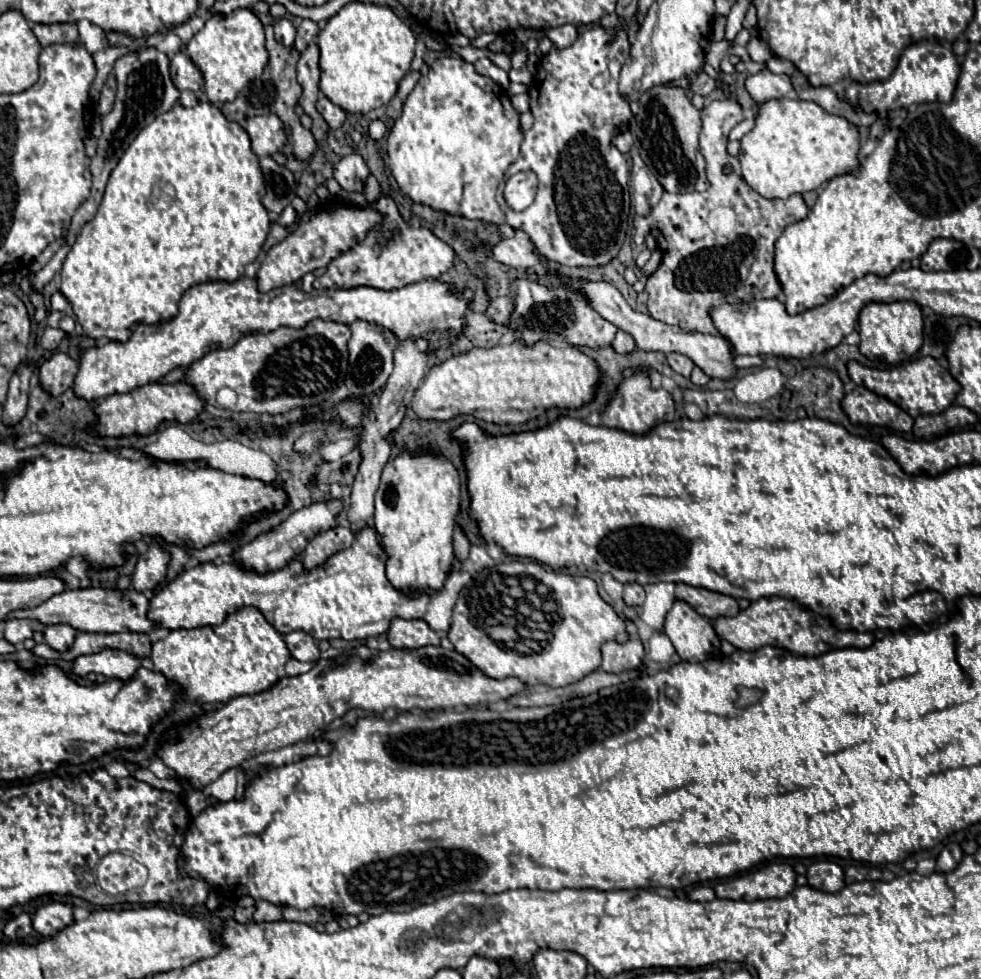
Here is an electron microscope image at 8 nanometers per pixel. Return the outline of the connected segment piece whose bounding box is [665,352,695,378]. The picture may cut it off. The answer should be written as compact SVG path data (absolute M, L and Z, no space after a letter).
M669 352L669 354L665 354L667 356L667 362L669 362L669 366L675 370L675 372L679 372L681 376L685 376L685 378L689 378L691 376L691 370L693 370L693 362L687 358L687 356L683 356L683 354L677 354L677 352Z

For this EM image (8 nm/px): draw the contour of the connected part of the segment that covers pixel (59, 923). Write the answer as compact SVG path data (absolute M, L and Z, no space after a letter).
M53 902L41 906L33 916L33 928L41 936L51 936L73 922L73 906L65 902Z

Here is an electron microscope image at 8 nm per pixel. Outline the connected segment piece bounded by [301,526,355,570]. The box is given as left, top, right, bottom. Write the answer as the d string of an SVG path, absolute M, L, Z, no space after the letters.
M335 526L335 528L329 528L327 532L321 532L303 550L303 556L301 556L303 568L313 570L325 564L335 552L347 550L353 544L353 540L355 540L355 534L349 526Z

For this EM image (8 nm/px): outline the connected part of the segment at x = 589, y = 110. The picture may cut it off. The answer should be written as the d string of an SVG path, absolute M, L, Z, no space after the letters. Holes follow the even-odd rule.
M601 26L583 28L575 44L565 50L551 48L551 52L539 60L535 80L529 88L535 122L533 128L525 132L519 158L509 166L505 180L519 170L533 170L539 178L539 190L535 202L519 212L519 216L505 204L502 186L497 190L497 202L507 224L527 232L537 250L561 266L605 266L619 254L625 240L629 166L611 140L617 128L633 118L627 100L617 94L619 72L627 56L629 42L625 30ZM599 74L603 74L603 88L595 86Z

